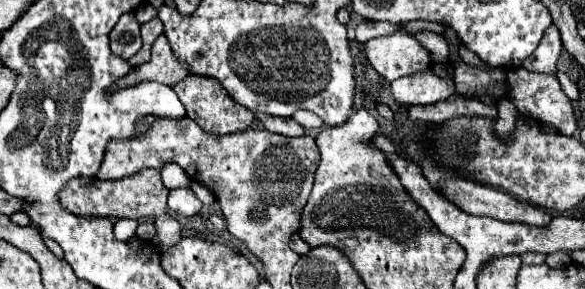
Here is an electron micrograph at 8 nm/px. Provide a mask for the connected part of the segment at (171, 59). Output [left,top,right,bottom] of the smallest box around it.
[117,35,189,87]

